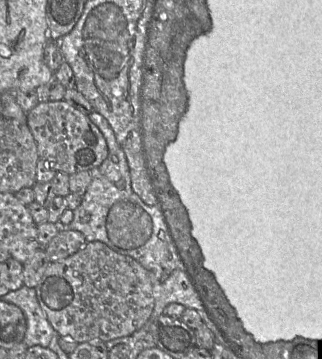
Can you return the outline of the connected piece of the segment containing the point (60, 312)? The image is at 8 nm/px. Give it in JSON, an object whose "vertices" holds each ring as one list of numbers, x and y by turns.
{"vertices":[[100,241,87,242,73,255,47,267,35,287,38,302,56,332,76,343,109,342,139,330,150,318,154,308,151,279,147,271,134,259,119,254]]}

